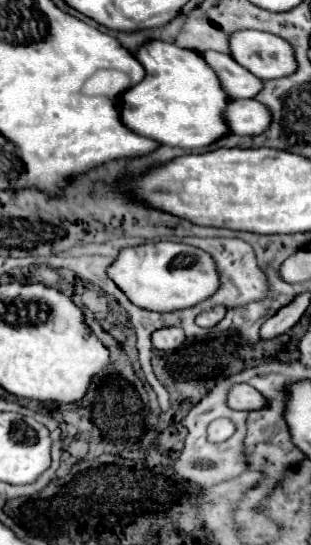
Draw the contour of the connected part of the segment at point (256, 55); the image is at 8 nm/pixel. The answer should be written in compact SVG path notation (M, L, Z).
M239 29L229 35L231 57L259 79L277 79L295 71L295 57L289 43L273 33Z

